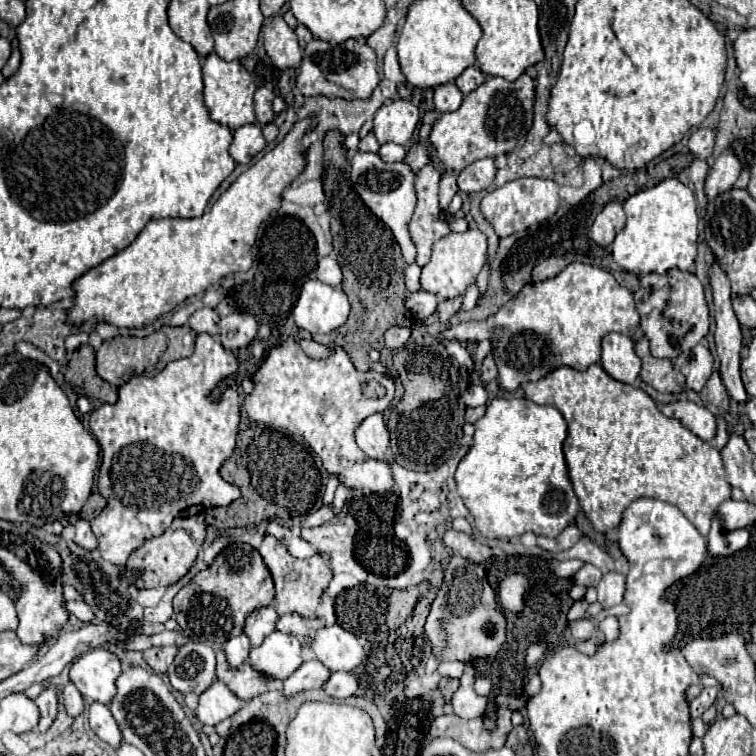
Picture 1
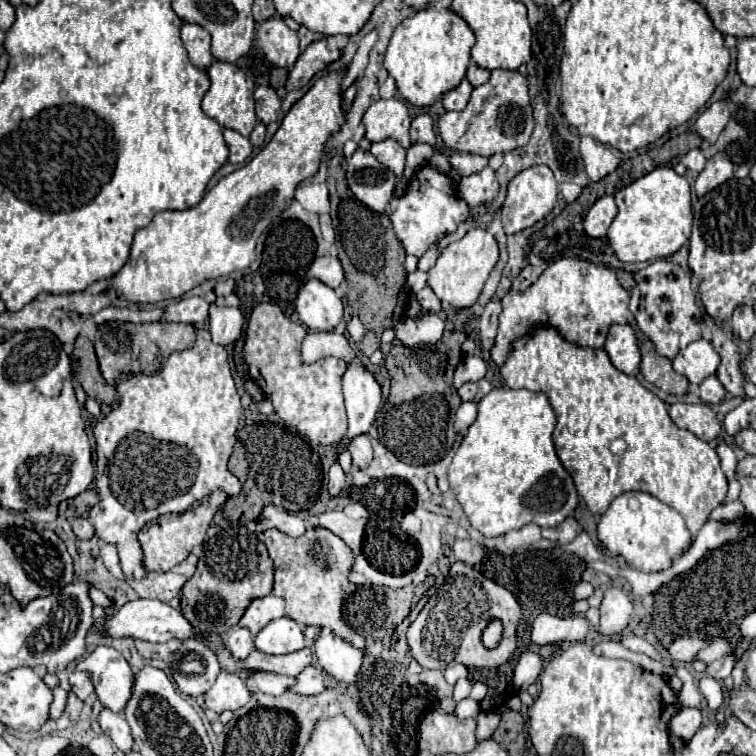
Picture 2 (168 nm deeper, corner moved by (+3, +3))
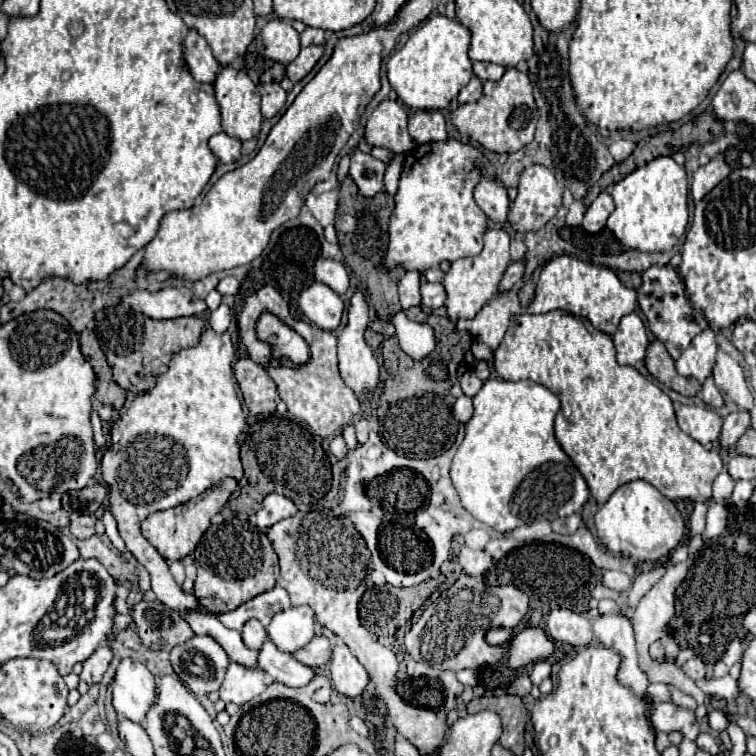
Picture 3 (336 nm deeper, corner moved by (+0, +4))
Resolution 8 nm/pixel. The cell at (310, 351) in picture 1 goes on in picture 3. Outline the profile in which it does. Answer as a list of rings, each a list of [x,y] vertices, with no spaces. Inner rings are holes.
[[[356,289],[354,295],[350,297],[350,307],[348,307],[348,323],[344,327],[344,331],[338,337],[338,365],[340,365],[340,375],[346,381],[346,385],[350,389],[354,389],[354,393],[358,395],[358,399],[364,397],[364,393],[370,393],[378,381],[380,381],[380,371],[378,371],[378,363],[374,359],[372,349],[364,343],[364,331],[368,327],[368,301],[366,295]]]

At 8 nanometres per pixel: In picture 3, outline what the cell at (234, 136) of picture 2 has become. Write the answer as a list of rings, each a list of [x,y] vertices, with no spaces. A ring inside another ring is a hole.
[[[216,133],[214,137],[210,137],[208,147],[214,153],[214,157],[220,163],[236,163],[240,159],[240,141],[226,135],[226,133]]]

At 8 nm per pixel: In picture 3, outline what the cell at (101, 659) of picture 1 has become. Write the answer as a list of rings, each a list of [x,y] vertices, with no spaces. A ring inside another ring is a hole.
[[[122,659],[112,681],[112,705],[118,717],[142,723],[156,701],[156,677],[138,661]]]

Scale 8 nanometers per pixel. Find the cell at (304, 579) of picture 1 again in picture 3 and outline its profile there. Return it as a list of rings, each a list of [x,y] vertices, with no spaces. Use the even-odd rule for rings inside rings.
[[[302,507],[296,515],[278,521],[270,527],[268,539],[280,559],[280,577],[278,585],[284,587],[290,595],[294,607],[308,605],[316,613],[316,621],[326,629],[334,631],[338,637],[348,643],[350,651],[366,667],[370,681],[376,687],[376,693],[384,699],[388,715],[394,727],[420,751],[430,753],[436,747],[446,743],[444,721],[436,717],[432,709],[418,709],[408,705],[394,689],[398,659],[396,653],[388,647],[380,647],[376,635],[368,633],[362,627],[358,617],[358,601],[366,591],[366,573],[370,563],[370,551],[366,541],[356,531],[354,523],[342,515],[334,515],[328,507]]]

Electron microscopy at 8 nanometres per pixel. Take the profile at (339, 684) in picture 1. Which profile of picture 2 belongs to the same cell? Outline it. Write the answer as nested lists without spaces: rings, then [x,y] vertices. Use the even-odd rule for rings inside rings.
[[[307,666],[299,676],[297,684],[291,686],[291,692],[303,694],[303,696],[317,696],[327,688],[327,674],[319,670],[317,666]]]

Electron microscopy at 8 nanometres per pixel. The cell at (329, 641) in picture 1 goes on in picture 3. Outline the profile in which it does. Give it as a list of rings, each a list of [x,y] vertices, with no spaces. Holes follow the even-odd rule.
[[[336,643],[332,647],[332,683],[338,693],[346,697],[358,697],[364,693],[368,685],[368,673],[362,663],[350,653],[344,643]]]

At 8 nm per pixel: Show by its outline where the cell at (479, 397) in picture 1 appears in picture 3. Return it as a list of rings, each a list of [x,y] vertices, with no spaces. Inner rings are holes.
[[[468,371],[468,373],[464,373],[464,375],[460,377],[460,385],[462,385],[462,391],[464,391],[464,395],[468,395],[468,397],[474,397],[474,395],[480,391],[480,387],[482,387],[482,381],[476,377],[476,373],[474,373],[474,371]]]

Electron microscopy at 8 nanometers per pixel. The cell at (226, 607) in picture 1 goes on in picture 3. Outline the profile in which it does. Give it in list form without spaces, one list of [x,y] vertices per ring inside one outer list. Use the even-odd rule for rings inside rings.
[[[236,515],[232,521],[214,521],[206,529],[194,551],[194,563],[198,569],[194,595],[212,613],[232,611],[248,599],[270,591],[280,573],[278,555],[274,553],[266,533],[254,527],[248,519],[240,521]]]

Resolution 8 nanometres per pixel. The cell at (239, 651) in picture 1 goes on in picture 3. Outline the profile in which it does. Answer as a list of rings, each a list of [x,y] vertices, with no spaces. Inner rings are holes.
[[[250,619],[242,629],[242,639],[250,649],[260,649],[262,643],[268,641],[268,633],[260,621]]]

